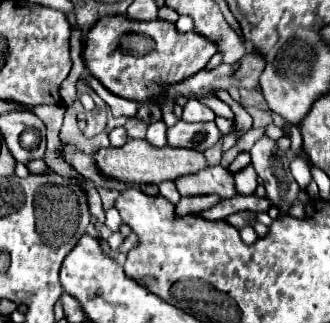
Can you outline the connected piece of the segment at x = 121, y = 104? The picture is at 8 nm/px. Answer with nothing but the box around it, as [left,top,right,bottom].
[86,76,142,117]

